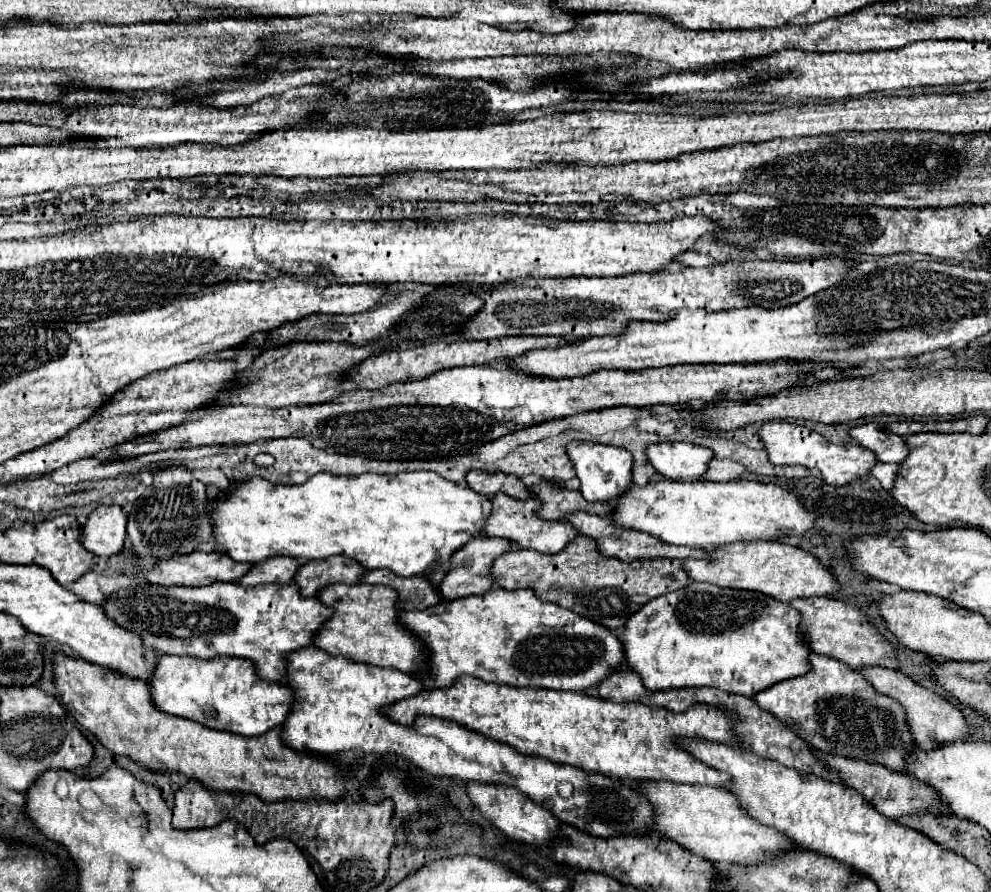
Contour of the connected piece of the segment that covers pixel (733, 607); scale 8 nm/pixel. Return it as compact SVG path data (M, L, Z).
M688 583L686 587L660 595L656 599L652 599L650 603L646 603L640 611L636 611L624 625L624 633L618 635L622 647L624 647L624 659L626 665L636 671L642 679L642 683L650 689L650 691L666 691L666 689L684 689L684 687L714 687L714 689L722 689L728 693L736 693L736 695L744 695L744 697L754 697L756 693L760 693L762 689L772 687L774 683L780 683L784 679L796 677L796 675L806 675L808 671L808 647L804 647L804 639L798 633L800 627L800 613L792 611L792 607L788 607L786 603L780 603L776 599L768 599L766 595L760 593L752 593L752 591L730 591L730 589L722 589L722 587L714 587L710 583Z

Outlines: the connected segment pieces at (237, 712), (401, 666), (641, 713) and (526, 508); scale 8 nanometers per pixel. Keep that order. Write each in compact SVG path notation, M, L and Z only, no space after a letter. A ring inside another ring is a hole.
M160 655L148 685L152 703L158 711L244 737L264 735L272 727L282 725L288 711L292 709L292 689L288 689L288 685L268 683L256 675L252 663L226 655L206 661L190 655Z
M334 583L324 587L316 599L330 607L334 613L320 625L320 631L316 631L316 647L328 655L348 657L356 663L392 667L402 673L420 673L426 661L426 649L418 637L414 637L398 623L400 611L396 609L396 597L396 591L384 585Z
M460 675L460 679L454 681L454 685L450 687L442 687L442 689L432 689L432 691L420 691L418 695L414 697L408 697L408 699L402 699L394 705L388 705L384 707L384 715L400 725L412 725L416 721L416 717L420 715L430 715L430 717L438 717L438 719L446 719L446 721L454 721L470 731L476 731L488 739L494 739L498 743L506 743L510 747L514 747L518 753L522 755L530 755L530 757L544 757L548 761L554 761L554 763L564 763L564 765L572 765L572 767L578 767L582 771L588 771L588 773L602 773L606 777L616 777L616 779L630 779L630 781L636 781L636 779L672 779L676 783L708 783L712 787L724 787L724 783L728 783L728 775L712 769L712 767L704 767L704 763L700 763L698 759L692 759L692 755L688 755L686 751L678 749L676 745L676 739L680 737L702 737L702 739L708 739L708 741L718 741L718 743L726 743L726 745L732 745L728 743L728 731L724 731L724 727L728 727L728 719L720 719L720 715L712 715L712 711L708 711L708 707L692 707L692 711L686 711L684 715L672 715L670 711L660 711L660 707L648 707L648 705L640 705L640 703L612 703L612 701L604 701L604 699L596 699L596 697L588 697L586 693L568 693L568 691L548 691L548 689L536 689L536 687L504 687L504 685L496 685L496 683L484 683L480 679L472 679L470 675Z
M496 493L492 497L492 513L484 525L484 535L508 539L510 543L518 545L520 549L534 549L540 553L556 553L556 551L564 549L568 545L568 539L576 537L574 527L566 521L544 521L544 519L536 517L536 513L534 513L536 505L538 505L538 501L534 501L532 497L518 501L504 493Z

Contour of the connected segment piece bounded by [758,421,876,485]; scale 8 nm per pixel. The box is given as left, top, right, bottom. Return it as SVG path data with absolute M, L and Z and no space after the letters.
M768 421L760 427L758 435L760 435L760 441L764 443L768 459L774 465L804 465L808 469L818 469L824 481L828 481L828 485L844 485L858 477L864 477L870 473L872 465L876 463L876 457L872 457L868 449L858 443L832 445L816 431L802 425L788 423L788 421Z

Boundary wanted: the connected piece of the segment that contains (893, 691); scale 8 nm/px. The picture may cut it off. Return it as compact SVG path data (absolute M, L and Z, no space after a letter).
M864 667L860 669L860 675L882 695L888 695L890 699L898 701L904 709L904 717L906 723L910 727L912 737L916 739L916 743L920 743L920 747L924 749L932 749L936 743L940 741L964 741L968 739L968 723L964 719L964 715L960 713L960 709L956 709L952 703L948 703L944 697L934 695L932 691L920 687L918 683L914 683L910 677L898 673L896 669L888 669L888 667Z

